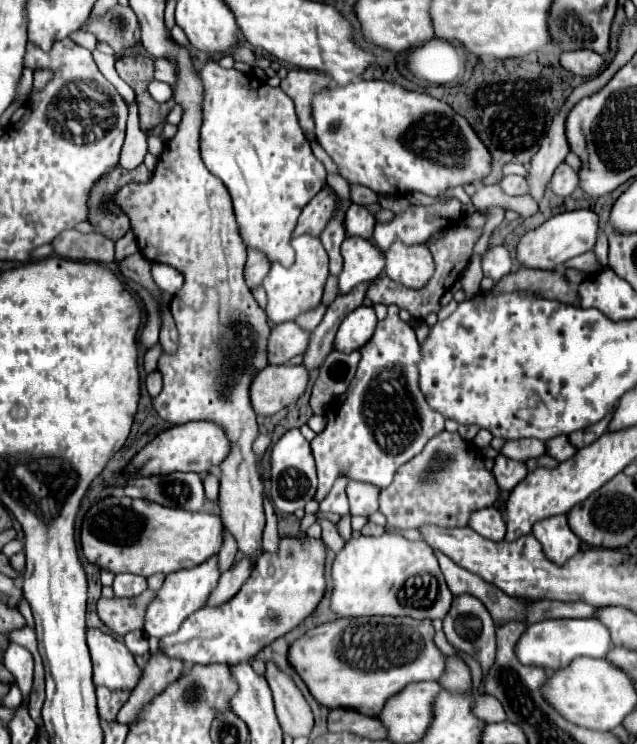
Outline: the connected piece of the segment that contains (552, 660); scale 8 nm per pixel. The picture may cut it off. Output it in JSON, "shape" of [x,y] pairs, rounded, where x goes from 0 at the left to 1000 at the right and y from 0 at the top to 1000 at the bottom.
{"shape":[[[920,831],[920,833],[851,833],[829,844],[829,852],[816,858],[816,868],[810,868],[810,882],[816,882],[816,890],[829,890],[835,895],[854,895],[857,901],[882,901],[889,898],[901,884],[907,882],[926,882],[926,884],[951,884],[951,879],[961,874],[961,858],[958,847],[939,836],[939,831]]]}

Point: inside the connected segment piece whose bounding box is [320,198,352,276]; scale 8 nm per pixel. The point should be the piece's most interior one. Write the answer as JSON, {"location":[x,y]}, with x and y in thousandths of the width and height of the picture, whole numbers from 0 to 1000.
{"location":[521,317]}

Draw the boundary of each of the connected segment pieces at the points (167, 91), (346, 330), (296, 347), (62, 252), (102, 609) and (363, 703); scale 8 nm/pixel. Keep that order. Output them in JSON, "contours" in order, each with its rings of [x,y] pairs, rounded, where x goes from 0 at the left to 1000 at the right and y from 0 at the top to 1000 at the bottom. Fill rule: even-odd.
{"contours":[[[[242,108],[242,110],[235,113],[235,126],[239,126],[239,132],[242,132],[245,137],[264,137],[264,134],[270,132],[270,118],[267,118],[264,113],[257,113],[257,110]]],[[[565,411],[556,419],[549,419],[540,433],[531,441],[524,468],[534,473],[553,473],[565,470],[587,449],[590,444],[590,422],[578,411]]],[[[465,433],[436,435],[421,454],[424,489],[446,489],[462,478],[477,476],[484,460],[487,460],[487,446],[471,441]]],[[[104,309],[85,325],[85,339],[107,349],[148,349],[160,355],[179,352],[179,325],[163,315],[126,315],[122,309]]],[[[226,793],[214,804],[157,804],[151,812],[154,831],[173,844],[176,852],[195,855],[207,847],[223,847],[226,820],[232,806],[242,804],[242,796]]],[[[672,831],[521,833],[471,855],[455,868],[452,887],[502,946],[512,952],[556,952],[584,962],[593,962],[603,944],[641,919],[691,914],[700,903],[700,884],[681,866],[681,841]]]]}

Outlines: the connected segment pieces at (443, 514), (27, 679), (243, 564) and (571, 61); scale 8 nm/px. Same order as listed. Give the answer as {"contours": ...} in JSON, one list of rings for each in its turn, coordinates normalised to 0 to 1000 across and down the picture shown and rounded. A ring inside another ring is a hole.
{"contours":[[[[697,578],[691,589],[678,589],[666,605],[647,616],[647,621],[637,621],[631,632],[622,634],[622,642],[615,653],[597,659],[597,688],[609,696],[612,707],[622,710],[656,710],[666,702],[678,702],[697,710],[716,710],[716,707],[732,707],[735,704],[735,691],[750,683],[772,680],[782,669],[782,653],[779,645],[772,642],[772,634],[760,629],[757,621],[757,608],[754,602],[744,599],[744,594],[732,594],[722,589],[719,581],[706,583]]],[[[16,863],[13,874],[6,879],[6,895],[22,906],[25,919],[35,927],[35,933],[44,935],[47,933],[47,922],[50,922],[50,903],[53,903],[50,879],[41,871]]],[[[380,750],[377,755],[364,758],[364,766],[358,766],[358,772],[345,774],[342,788],[330,796],[323,806],[323,815],[345,815],[358,809],[367,798],[374,798],[386,777],[389,777],[389,750]]],[[[911,65],[911,67],[895,67],[895,70],[885,70],[879,75],[879,86],[895,94],[898,99],[907,99],[907,102],[936,102],[948,94],[951,89],[951,81],[948,75],[942,75],[939,70],[932,67],[923,67],[923,65]]]]}

